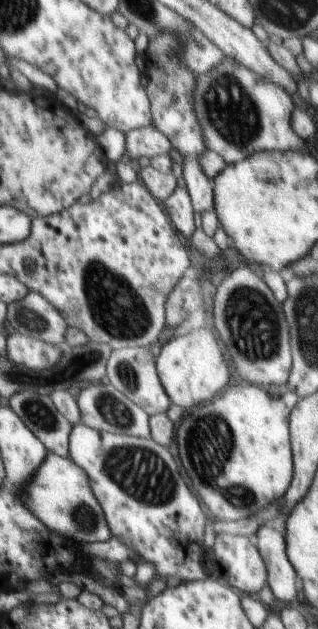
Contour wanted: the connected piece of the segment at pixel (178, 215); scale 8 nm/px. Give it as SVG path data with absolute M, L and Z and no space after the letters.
M177 185L164 201L177 230L191 238L195 230L195 211L187 189Z

